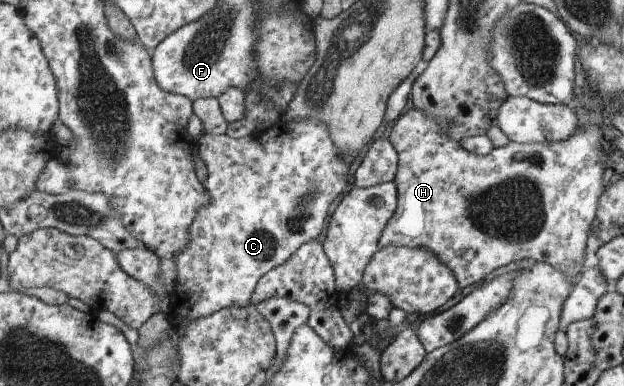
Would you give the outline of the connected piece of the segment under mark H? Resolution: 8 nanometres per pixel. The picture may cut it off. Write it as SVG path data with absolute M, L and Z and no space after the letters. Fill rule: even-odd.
M584 81L582 97L578 99L582 103L589 120L585 123L580 122L578 132L571 135L568 139L559 142L546 142L544 144L521 144L520 142L510 141L507 146L494 148L488 155L481 156L476 153L470 153L460 141L455 140L448 132L431 115L428 115L423 109L410 108L406 113L396 120L389 133L388 139L395 145L396 151L399 153L399 171L395 182L399 189L399 204L395 216L388 222L384 228L380 245L382 248L390 246L408 246L411 248L422 248L430 250L439 256L448 269L451 269L458 278L459 287L468 287L474 283L485 281L490 276L497 274L500 269L518 261L518 259L534 259L536 262L546 262L572 279L574 285L580 271L582 271L582 263L584 263L584 255L586 252L586 239L595 219L599 197L604 192L605 184L602 182L604 163L606 160L607 148L606 142L602 138L600 131L601 122L605 121L605 115L600 113L600 99L596 96L591 88L587 87Z

